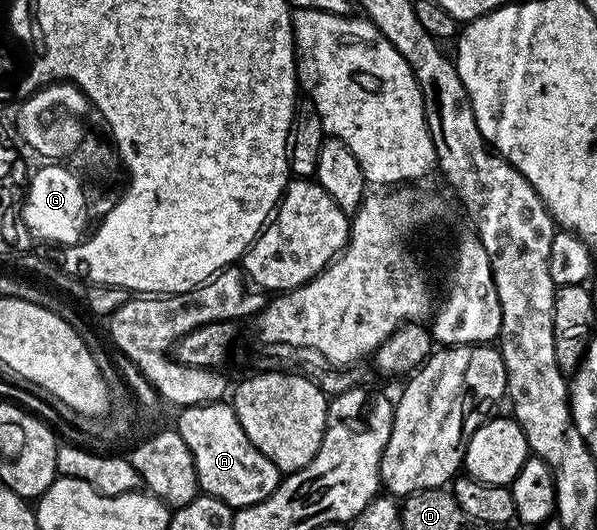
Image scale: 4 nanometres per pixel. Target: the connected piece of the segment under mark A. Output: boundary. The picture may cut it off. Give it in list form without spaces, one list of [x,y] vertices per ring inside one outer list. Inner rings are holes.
[[[224,401],[208,402],[205,405],[186,406],[175,423],[179,436],[183,436],[183,444],[193,457],[197,485],[204,493],[213,498],[223,500],[229,506],[240,508],[259,504],[275,492],[275,488],[283,477],[280,470],[251,440],[247,440],[247,432],[239,424],[232,405]]]

